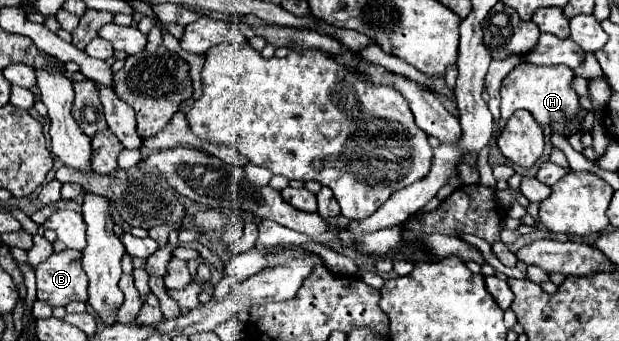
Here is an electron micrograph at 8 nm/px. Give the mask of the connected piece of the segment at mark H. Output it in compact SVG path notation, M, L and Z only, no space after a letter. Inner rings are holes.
M519 63L511 73L503 79L500 88L501 105L499 125L503 123L517 111L517 109L527 109L539 125L565 125L573 123L579 119L585 109L579 103L579 95L573 89L573 79L575 73L567 69L565 65L551 65L551 67L539 67L533 63Z

